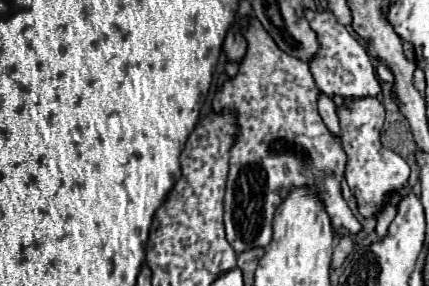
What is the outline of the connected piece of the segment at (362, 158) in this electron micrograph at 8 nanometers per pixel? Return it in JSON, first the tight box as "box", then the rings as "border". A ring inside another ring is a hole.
{"box":[338,97,410,219],"border":[[[376,97],[346,99],[346,107],[338,107],[338,111],[340,111],[340,123],[344,135],[342,147],[348,155],[344,177],[358,201],[360,215],[364,219],[370,219],[384,209],[390,193],[398,193],[400,189],[408,187],[410,167],[398,153],[386,149],[380,143],[380,131],[384,125],[384,105]]]}

